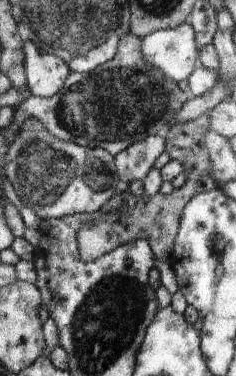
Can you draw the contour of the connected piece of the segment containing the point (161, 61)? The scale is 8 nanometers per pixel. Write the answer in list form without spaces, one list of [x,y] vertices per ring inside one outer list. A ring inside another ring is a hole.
[[[190,22],[173,29],[154,31],[141,39],[147,61],[175,84],[187,79],[195,69],[197,45]]]

